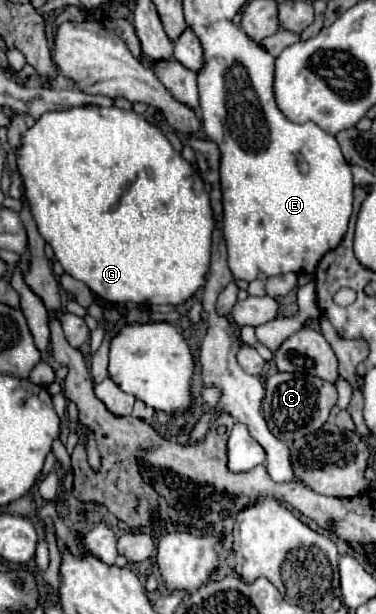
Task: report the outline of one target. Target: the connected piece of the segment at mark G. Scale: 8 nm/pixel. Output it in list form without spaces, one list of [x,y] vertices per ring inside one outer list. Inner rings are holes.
[[[73,107],[47,111],[21,137],[21,157],[17,165],[41,237],[53,247],[63,269],[73,279],[83,281],[99,299],[107,303],[129,301],[139,305],[149,301],[155,305],[179,305],[195,295],[207,281],[211,233],[215,227],[209,193],[205,191],[201,175],[143,115],[119,107]],[[171,179],[179,179],[179,183],[183,183],[187,199],[171,199]]]

